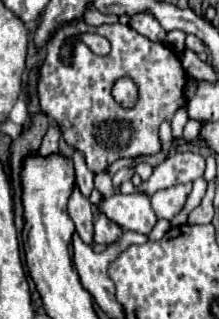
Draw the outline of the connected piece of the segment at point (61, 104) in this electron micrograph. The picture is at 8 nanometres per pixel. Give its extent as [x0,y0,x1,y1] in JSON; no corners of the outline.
[38,20,186,172]

